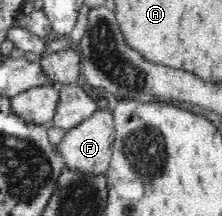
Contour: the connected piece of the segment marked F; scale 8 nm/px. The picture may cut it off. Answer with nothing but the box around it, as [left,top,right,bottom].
[59,109,115,173]

